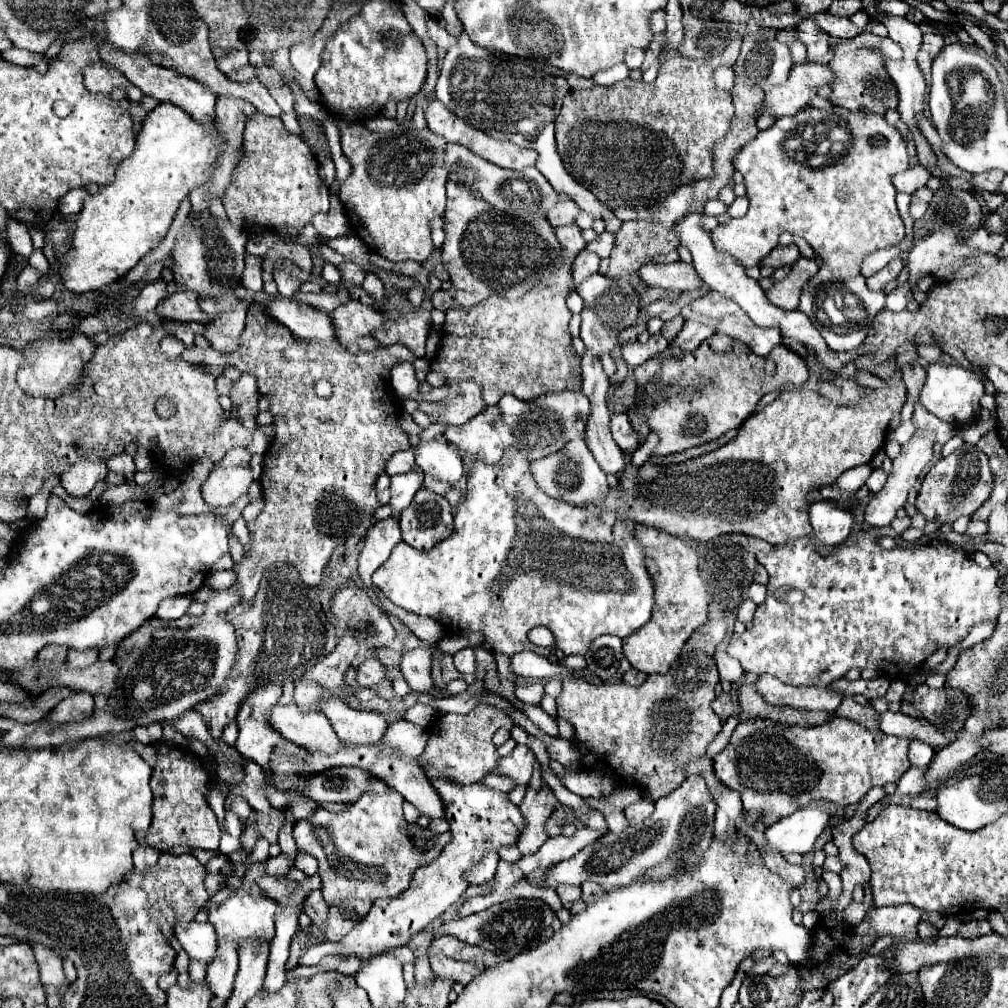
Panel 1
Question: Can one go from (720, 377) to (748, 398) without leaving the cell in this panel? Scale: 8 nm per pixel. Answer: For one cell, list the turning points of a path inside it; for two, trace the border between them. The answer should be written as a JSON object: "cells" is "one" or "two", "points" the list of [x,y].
{"cells":"one","points":[[733,389]]}

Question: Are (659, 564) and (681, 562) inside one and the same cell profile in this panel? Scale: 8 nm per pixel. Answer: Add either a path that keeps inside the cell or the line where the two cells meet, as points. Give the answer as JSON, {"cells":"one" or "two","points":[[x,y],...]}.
{"cells":"one","points":[[678,569]]}

